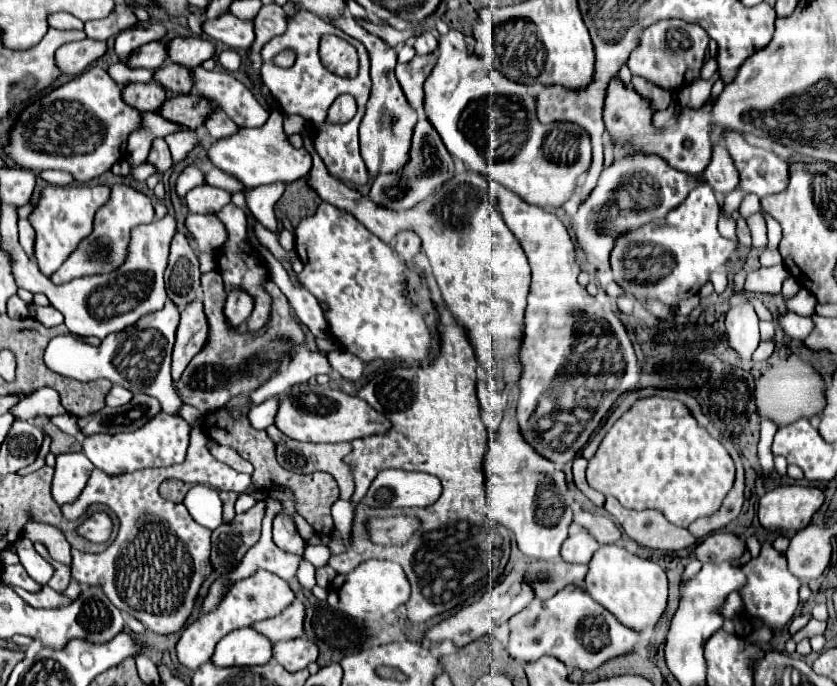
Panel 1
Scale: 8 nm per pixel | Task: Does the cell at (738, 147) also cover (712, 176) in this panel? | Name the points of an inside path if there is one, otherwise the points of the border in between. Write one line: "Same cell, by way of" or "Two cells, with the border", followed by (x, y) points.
Two cells, with the border (718, 140), (727, 146), (741, 178), (741, 186), (738, 190), (726, 196)

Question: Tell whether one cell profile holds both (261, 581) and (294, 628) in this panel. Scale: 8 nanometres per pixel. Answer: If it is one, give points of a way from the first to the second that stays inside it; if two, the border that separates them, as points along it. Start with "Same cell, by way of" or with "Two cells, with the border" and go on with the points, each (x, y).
Two cells, with the border (253, 626), (259, 621), (279, 615), (297, 597)

